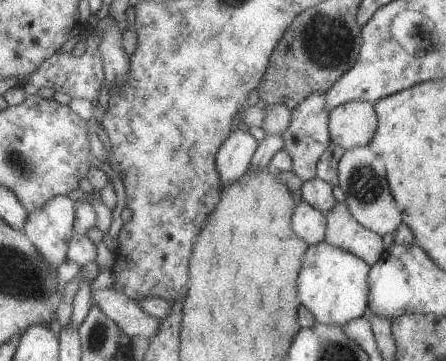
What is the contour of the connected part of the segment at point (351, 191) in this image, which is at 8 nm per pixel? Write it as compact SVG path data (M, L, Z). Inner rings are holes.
M368 145L346 150L338 161L337 175L339 188L344 194L344 204L361 227L381 237L392 234L401 225L400 211L387 187L384 163Z

